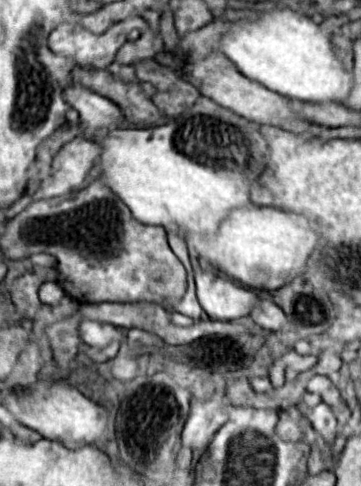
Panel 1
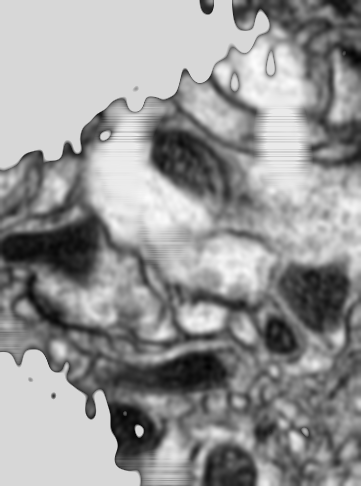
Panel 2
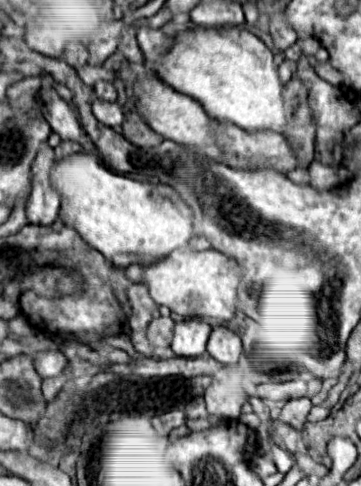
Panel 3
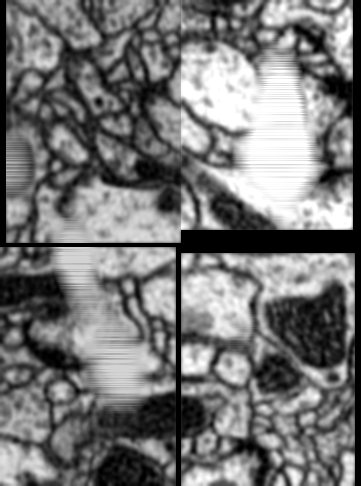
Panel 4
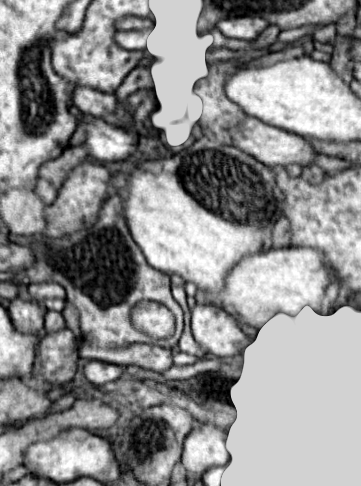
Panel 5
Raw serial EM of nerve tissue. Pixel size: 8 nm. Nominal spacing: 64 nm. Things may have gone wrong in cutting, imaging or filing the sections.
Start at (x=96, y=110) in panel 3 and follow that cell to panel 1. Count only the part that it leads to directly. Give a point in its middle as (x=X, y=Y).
(x=163, y=78)

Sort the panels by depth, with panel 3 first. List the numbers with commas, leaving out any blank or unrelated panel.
3, 4, 2, 1, 5

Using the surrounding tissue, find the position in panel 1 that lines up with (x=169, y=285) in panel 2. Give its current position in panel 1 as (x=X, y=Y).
(x=190, y=255)

